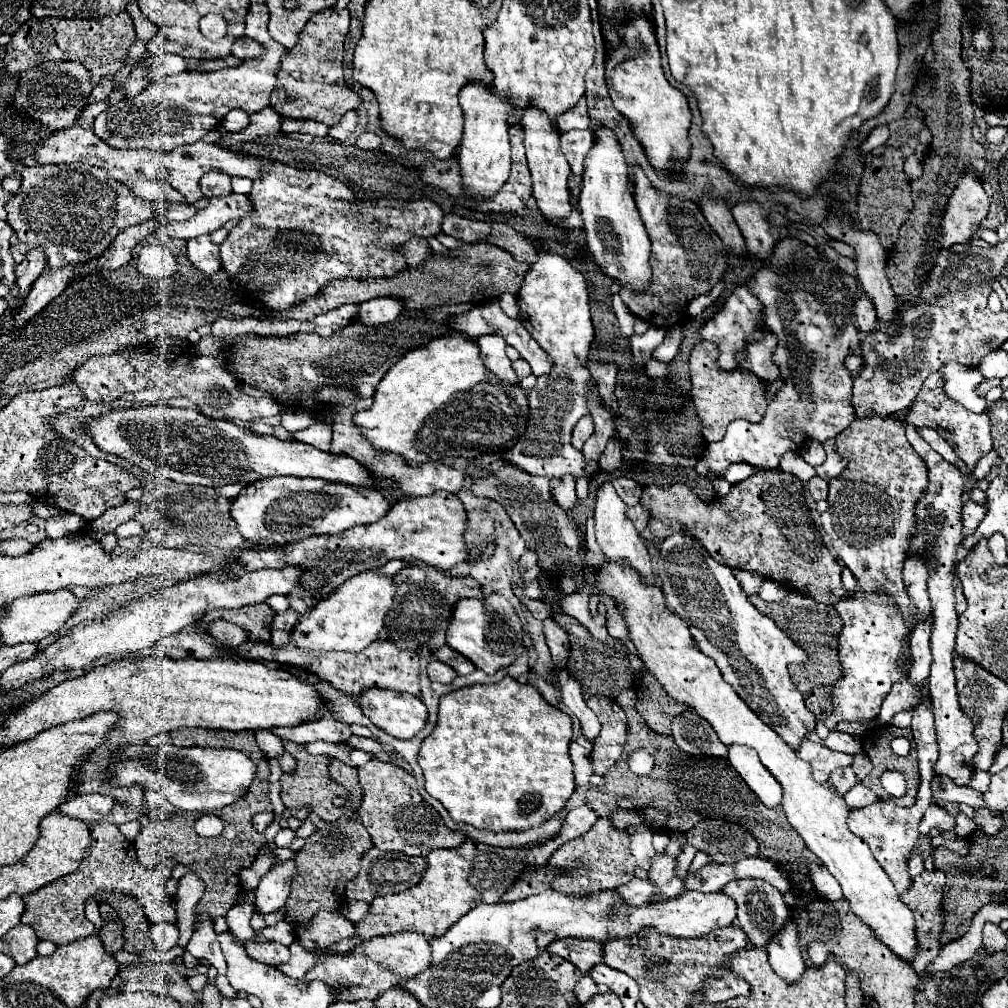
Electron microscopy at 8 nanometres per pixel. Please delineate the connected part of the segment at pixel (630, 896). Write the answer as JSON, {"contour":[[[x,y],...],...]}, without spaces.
{"contour":[[[632,877],[626,885],[618,887],[618,893],[624,897],[626,903],[630,905],[642,905],[642,903],[654,903],[658,889],[650,879],[640,879]]]}

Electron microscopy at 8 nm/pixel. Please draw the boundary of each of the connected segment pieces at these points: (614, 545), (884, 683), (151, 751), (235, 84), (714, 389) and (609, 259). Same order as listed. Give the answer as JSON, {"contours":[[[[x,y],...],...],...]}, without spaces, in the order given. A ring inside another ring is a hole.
{"contours":[[[[604,483],[598,489],[596,495],[596,507],[594,507],[594,521],[596,521],[596,541],[600,545],[600,549],[604,551],[608,561],[614,561],[618,565],[626,565],[632,567],[644,583],[654,585],[654,573],[652,573],[652,563],[650,563],[650,555],[646,551],[646,545],[642,541],[642,537],[636,533],[632,521],[626,517],[626,503],[618,497],[616,489],[612,487],[612,483]]],[[[858,591],[852,599],[836,603],[836,611],[844,621],[838,647],[844,677],[834,685],[834,711],[826,715],[826,725],[828,729],[836,729],[840,721],[860,721],[870,725],[878,717],[880,705],[890,693],[892,683],[903,677],[904,665],[899,665],[897,661],[904,652],[908,629],[904,616],[900,615],[898,607],[884,593],[870,595]]],[[[166,744],[162,747],[152,747],[152,745],[132,745],[120,751],[118,755],[118,763],[112,767],[112,783],[118,785],[144,785],[144,789],[152,789],[156,793],[160,793],[162,797],[166,797],[176,809],[182,811],[214,811],[214,809],[222,809],[226,805],[232,805],[234,801],[238,801],[252,785],[254,777],[256,777],[256,765],[254,761],[244,755],[242,751],[230,749],[230,747],[220,747],[220,749],[212,749],[212,747],[176,747],[176,745]]],[[[264,43],[262,59],[244,61],[242,67],[222,69],[214,73],[180,73],[168,75],[150,83],[134,99],[122,99],[102,111],[92,131],[110,147],[116,149],[148,149],[148,151],[172,151],[178,145],[190,145],[206,131],[212,131],[232,109],[242,109],[248,115],[262,111],[270,105],[270,93],[278,87],[276,73],[286,49],[280,43]]],[[[700,341],[694,345],[690,355],[690,377],[692,377],[692,391],[690,397],[694,401],[696,413],[702,419],[702,435],[708,443],[720,441],[726,433],[726,427],[734,419],[750,419],[760,421],[766,413],[768,401],[764,397],[766,393],[766,381],[754,377],[742,367],[736,367],[734,371],[722,371],[718,367],[718,347],[710,341]]],[[[600,127],[594,135],[596,141],[586,157],[582,193],[578,201],[578,209],[584,219],[586,245],[604,275],[620,285],[628,285],[632,291],[642,293],[652,281],[652,269],[648,263],[650,239],[628,185],[628,165],[622,157],[614,131]]]]}

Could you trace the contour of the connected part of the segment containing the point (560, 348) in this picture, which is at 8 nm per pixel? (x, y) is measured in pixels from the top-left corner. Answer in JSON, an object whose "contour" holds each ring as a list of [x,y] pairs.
{"contour":[[[540,253],[518,291],[518,307],[522,325],[554,359],[554,367],[550,375],[538,377],[536,385],[528,391],[530,421],[526,433],[508,453],[502,455],[502,459],[528,475],[562,479],[570,473],[576,479],[584,477],[584,455],[572,447],[570,433],[576,421],[582,415],[588,415],[586,393],[594,385],[590,371],[584,367],[594,341],[586,281],[562,255]]]}

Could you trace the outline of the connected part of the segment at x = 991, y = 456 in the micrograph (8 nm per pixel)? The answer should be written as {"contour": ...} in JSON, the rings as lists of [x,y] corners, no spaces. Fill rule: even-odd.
{"contour":[[[990,451],[984,459],[978,461],[978,465],[976,465],[976,469],[974,469],[974,479],[976,479],[976,481],[982,481],[982,479],[986,479],[986,477],[990,475],[990,467],[992,467],[992,463],[994,463],[996,457],[998,457],[998,455],[996,455],[994,451]]]}

